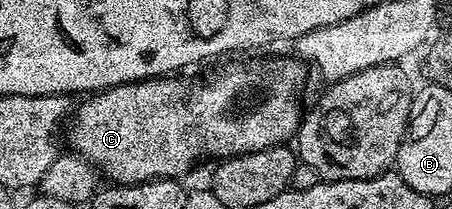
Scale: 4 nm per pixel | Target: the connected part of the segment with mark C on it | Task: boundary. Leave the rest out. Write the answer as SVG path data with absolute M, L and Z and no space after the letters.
M297 57L290 58L266 58L263 62L238 62L235 66L226 66L211 82L189 82L186 78L179 76L163 76L160 78L146 78L143 82L123 82L120 86L109 86L107 90L100 90L83 97L82 102L77 103L72 114L70 126L70 142L73 153L79 158L86 159L91 166L97 168L103 175L106 174L111 183L120 186L131 186L137 182L151 182L153 178L173 178L181 179L181 174L186 174L201 158L214 158L221 160L224 158L234 158L237 154L247 154L248 152L260 152L264 148L273 146L285 146L297 135L299 126L302 125L304 117L304 105L302 106L302 89L306 86L306 70Z

